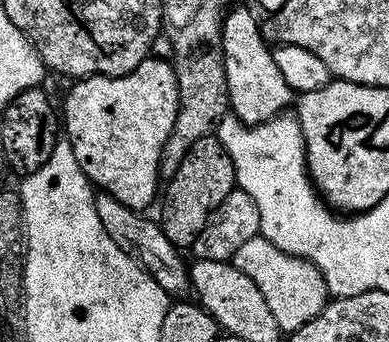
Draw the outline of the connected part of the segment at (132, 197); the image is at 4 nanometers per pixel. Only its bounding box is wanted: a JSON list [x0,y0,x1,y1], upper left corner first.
[62,57,180,212]

